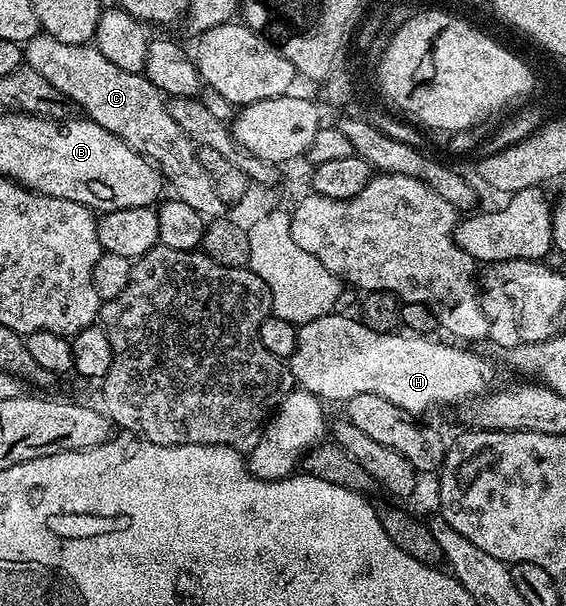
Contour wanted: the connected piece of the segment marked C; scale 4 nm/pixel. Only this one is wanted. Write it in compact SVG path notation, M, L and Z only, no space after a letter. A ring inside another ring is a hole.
M43 34L35 36L34 39L23 45L22 60L25 65L42 74L42 77L46 78L46 81L61 93L65 101L72 103L73 100L84 111L81 113L87 119L110 130L110 134L122 138L122 142L126 142L147 160L151 160L160 169L160 175L170 185L171 191L172 188L176 191L173 192L175 199L186 202L186 206L194 206L194 210L198 210L198 214L202 214L205 221L208 222L221 219L225 215L226 201L217 190L211 174L202 166L197 146L193 144L185 130L182 130L182 127L174 122L164 93L156 89L143 74L127 72L122 70L122 66L114 66L114 62L110 62L110 58L106 58L106 54L99 52L91 43L58 42L58 38Z

